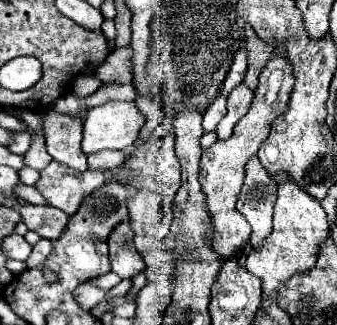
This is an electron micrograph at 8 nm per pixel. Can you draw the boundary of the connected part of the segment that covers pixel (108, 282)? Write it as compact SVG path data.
M107 272L107 274L103 274L103 276L99 276L99 278L95 278L93 282L99 286L99 288L113 288L117 282L119 282L121 278L115 274L115 272Z

